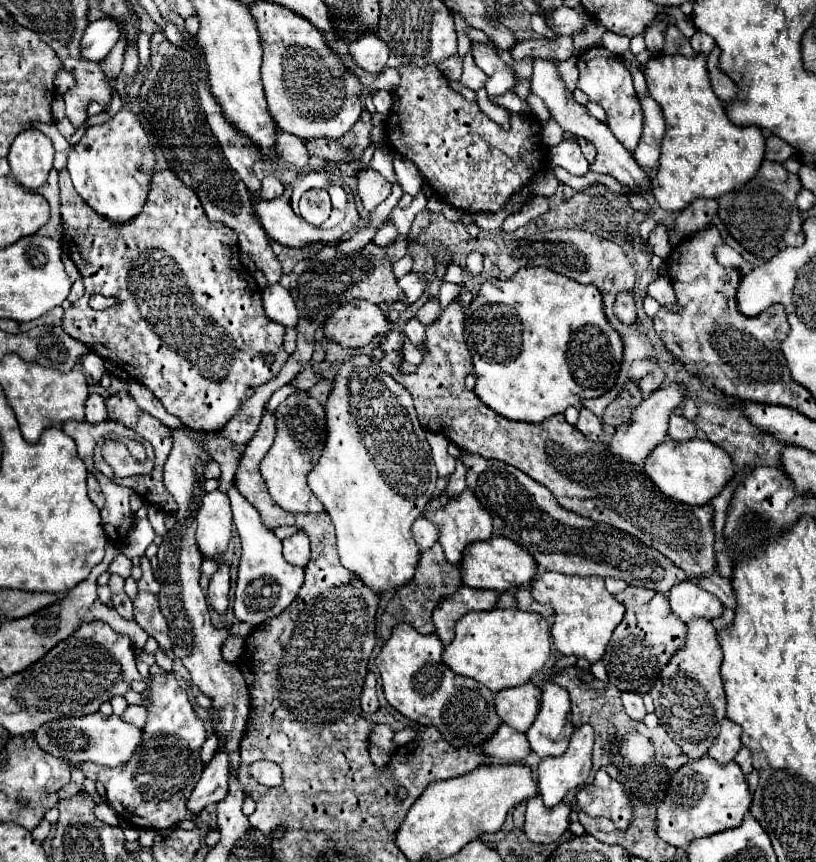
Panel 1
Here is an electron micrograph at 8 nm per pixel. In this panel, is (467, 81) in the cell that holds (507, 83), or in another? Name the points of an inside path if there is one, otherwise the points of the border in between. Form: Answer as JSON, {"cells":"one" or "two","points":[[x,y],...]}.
{"cells":"two","points":[[471,48],[472,55],[474,57],[474,63],[476,63],[476,65],[480,67],[481,72],[484,72],[487,75],[487,83],[485,87]]}

